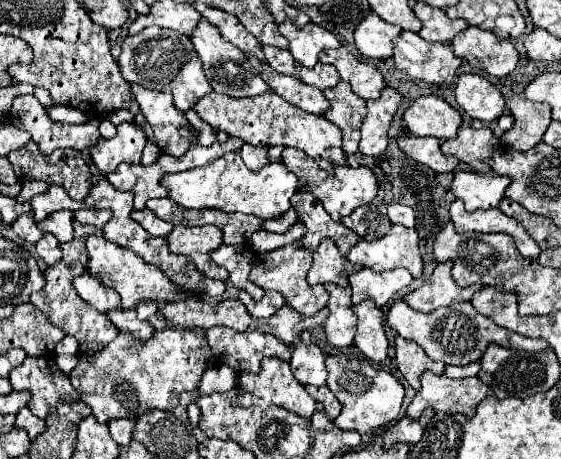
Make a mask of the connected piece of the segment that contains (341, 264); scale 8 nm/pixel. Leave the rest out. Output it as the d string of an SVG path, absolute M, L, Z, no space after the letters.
M325 238L319 248L313 252L313 266L307 274L307 280L309 284L327 284L327 282L333 282L333 284L339 284L339 286L345 286L347 280L345 276L357 272L361 266L357 264L351 264L345 256L339 254L337 246L333 240Z

